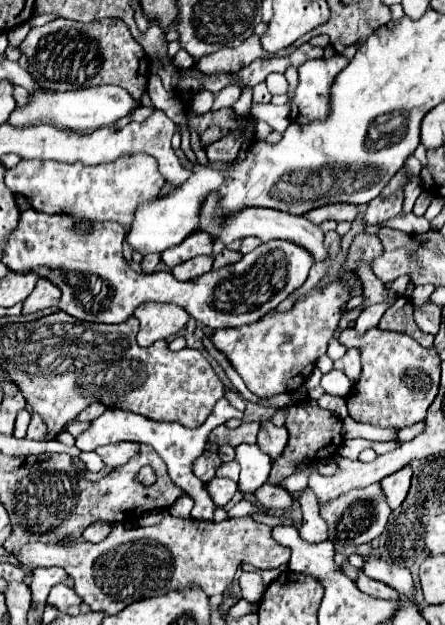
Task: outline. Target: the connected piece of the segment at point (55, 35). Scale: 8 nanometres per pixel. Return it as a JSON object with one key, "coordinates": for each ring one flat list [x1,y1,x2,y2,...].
{"coordinates":[[55,19,43,27,33,27,23,41,21,51,29,57,31,77,47,89,73,91,111,83,127,89,139,101,147,87,145,67,149,67,149,61,145,65,145,51,131,37,127,25,119,19,103,19,93,23]]}

